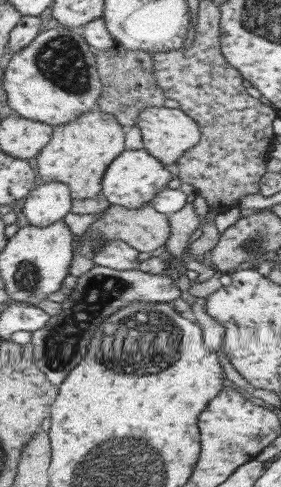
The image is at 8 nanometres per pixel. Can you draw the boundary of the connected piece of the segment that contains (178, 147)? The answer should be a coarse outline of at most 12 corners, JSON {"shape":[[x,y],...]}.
{"shape":[[181,108],[140,112],[144,148],[176,163],[202,140],[202,127]]}

